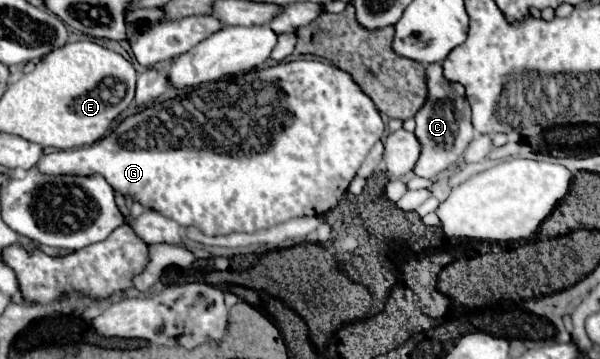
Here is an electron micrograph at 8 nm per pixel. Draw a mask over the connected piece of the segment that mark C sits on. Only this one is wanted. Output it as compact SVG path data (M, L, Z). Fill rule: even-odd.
M428 65L426 77L430 95L424 107L414 117L416 119L414 135L422 145L420 157L414 167L414 175L434 179L460 159L468 143L474 139L474 127L470 123L470 107L468 101L464 99L464 87L460 87L458 83L448 83L442 75L442 65Z

